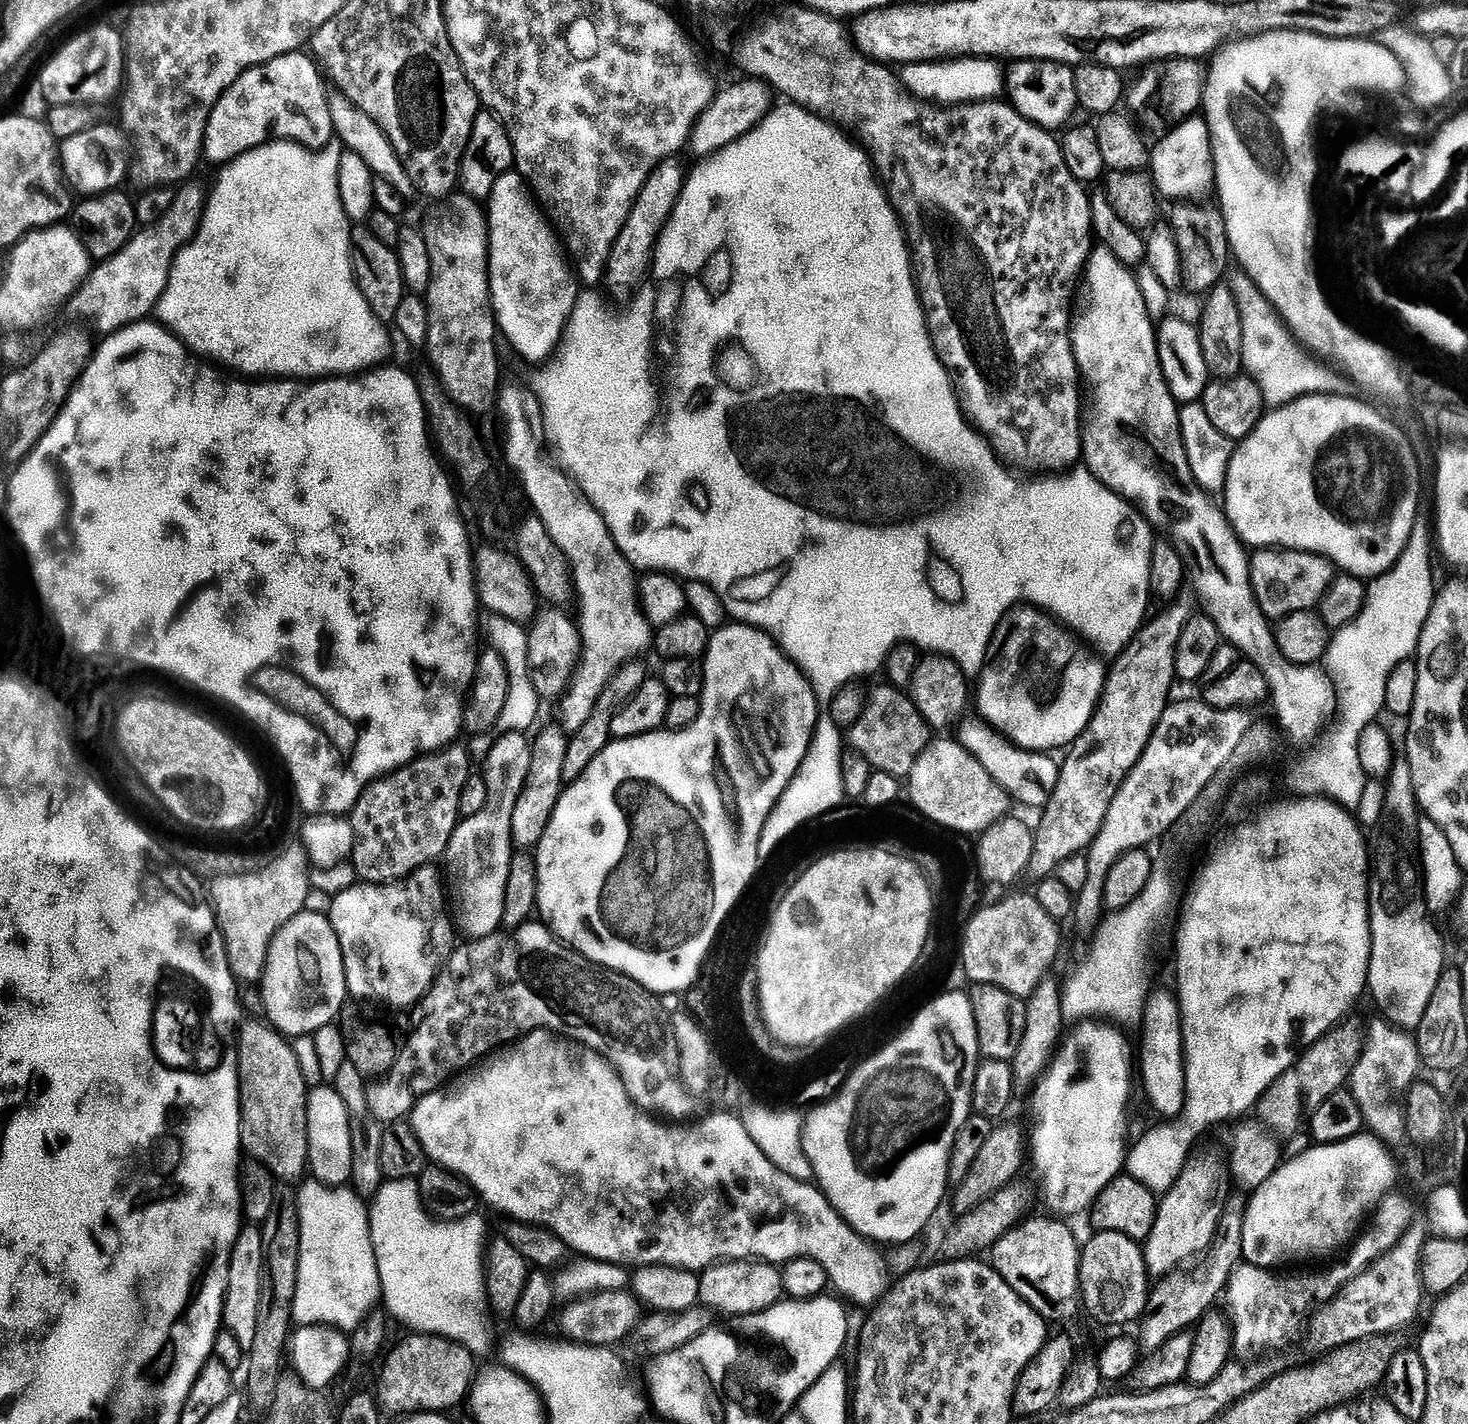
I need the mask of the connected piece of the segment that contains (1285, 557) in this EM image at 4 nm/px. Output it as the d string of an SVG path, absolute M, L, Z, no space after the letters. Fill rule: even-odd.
M1262 548L1250 556L1252 593L1269 621L1279 622L1295 612L1315 609L1334 579L1334 565L1327 556L1283 548Z

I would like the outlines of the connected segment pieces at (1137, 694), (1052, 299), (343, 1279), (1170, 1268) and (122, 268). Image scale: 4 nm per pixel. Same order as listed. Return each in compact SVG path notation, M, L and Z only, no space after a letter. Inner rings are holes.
M1184 600L1170 605L1157 620L1149 619L1136 633L1136 637L1128 643L1127 648L1113 659L1116 661L1107 669L1104 693L1100 696L1099 704L1096 705L1096 713L1092 715L1092 721L1088 723L1086 731L1077 740L1073 740L1067 749L1068 757L1060 764L1058 782L1050 794L1048 803L1043 807L1041 825L1034 832L1036 838L1034 854L1027 870L1027 875L1033 876L1033 881L1039 882L1051 877L1060 863L1087 850L1094 842L1095 836L1102 830L1103 820L1114 796L1118 794L1125 778L1146 750L1152 732L1169 708L1168 695L1172 692L1172 684L1177 683L1174 658L1178 638L1182 636L1186 622L1193 615L1194 608Z
M866 58L863 64L848 64L848 68L844 68L844 72L840 71L836 76L836 80L832 80L832 96L828 96L828 100L832 100L832 114L828 118L833 125L840 126L840 123L848 124L847 131L849 133L856 132L855 139L862 145L863 151L870 154L870 160L874 165L874 171L883 187L886 189L886 195L892 201L892 209L896 212L896 217L899 220L900 226L903 229L903 234L906 237L908 251L911 257L911 266L914 269L914 278L922 278L924 284L932 284L932 278L936 278L938 282L938 290L944 298L944 302L948 302L950 306L946 308L954 328L958 330L960 342L964 346L964 352L968 356L968 362L974 368L976 380L972 380L974 386L974 396L976 396L976 406L986 414L988 422L996 422L996 428L987 428L982 433L984 440L994 449L997 457L1005 465L1011 466L1013 464L1016 468L1025 468L1028 472L1060 472L1056 474L1064 474L1069 471L1073 466L1079 465L1082 460L1082 445L1080 442L1080 434L1082 431L1082 381L1080 378L1080 368L1076 365L1076 355L1072 349L1072 321L1074 319L1074 308L1072 312L1072 295L1077 295L1078 285L1081 283L1082 277L1088 266L1088 258L1092 254L1094 247L1094 229L1092 227L1092 206L1093 201L1088 200L1085 185L1080 184L1074 178L1074 174L1070 174L1070 169L1066 166L1066 158L1060 149L1060 140L1057 139L1049 129L1040 128L1036 124L1029 122L1025 116L1018 114L1016 109L1012 107L1011 103L1005 102L1000 98L993 98L990 100L978 100L975 102L952 102L949 108L939 108L936 103L928 98L921 98L917 93L913 92L907 83L904 84L895 76L891 67L885 66L879 62L873 62ZM1008 414L1020 414L1020 428L1004 428L1004 416Z
M311 1178L300 1186L296 1192L300 1261L295 1323L356 1330L369 1318L371 1308L382 1300L378 1262L370 1238L369 1205L348 1186L331 1188Z
M1220 1148L1199 1152L1188 1157L1175 1187L1163 1197L1154 1230L1143 1245L1144 1261L1153 1277L1166 1276L1187 1265L1193 1258L1206 1252L1216 1239L1216 1229L1220 1227L1220 1216L1224 1212L1224 1201L1229 1191L1229 1153Z
M188 182L177 191L166 218L152 228L140 228L132 241L116 256L91 269L90 275L76 293L75 303L89 304L104 334L111 334L129 324L147 321L168 285L172 263L200 229L206 207L206 188Z

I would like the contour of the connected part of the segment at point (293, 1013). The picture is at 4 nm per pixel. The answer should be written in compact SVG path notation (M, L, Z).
M302 911L279 928L268 947L264 975L258 981L258 989L267 1023L289 1038L311 1037L320 1028L336 1020L335 1016L344 1008L344 999L348 1000L350 995L344 973L343 952L327 915Z

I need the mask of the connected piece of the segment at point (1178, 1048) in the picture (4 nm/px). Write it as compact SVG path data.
M1152 990L1148 995L1148 1000L1145 1002L1143 1025L1138 1032L1138 1038L1140 1038L1140 1068L1138 1064L1138 1076L1144 1079L1144 1092L1148 1095L1148 1100L1152 1103L1154 1111L1160 1115L1160 1118L1175 1118L1179 1116L1180 1112L1184 1108L1184 1087L1186 1086L1186 1078L1184 1077L1184 1022L1180 1019L1180 1001L1175 991L1169 990L1169 992L1158 992L1158 990Z

